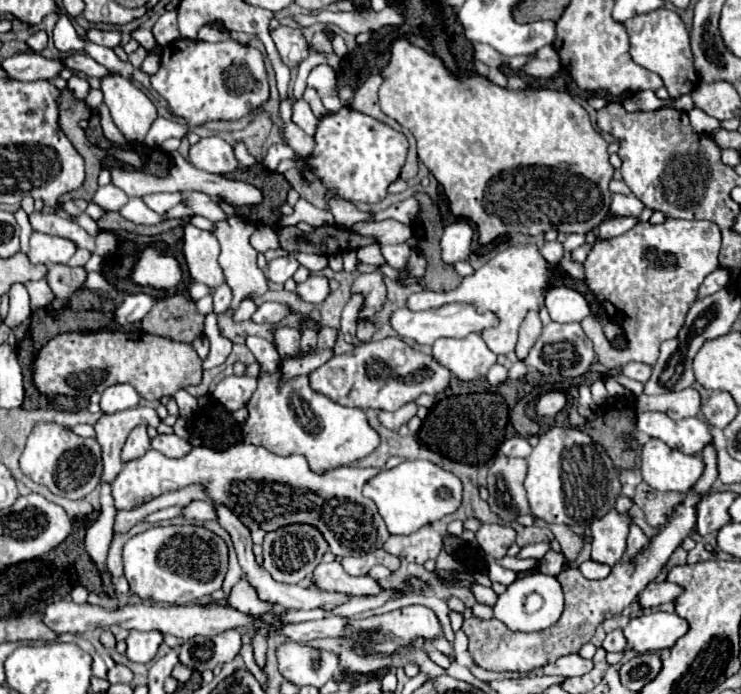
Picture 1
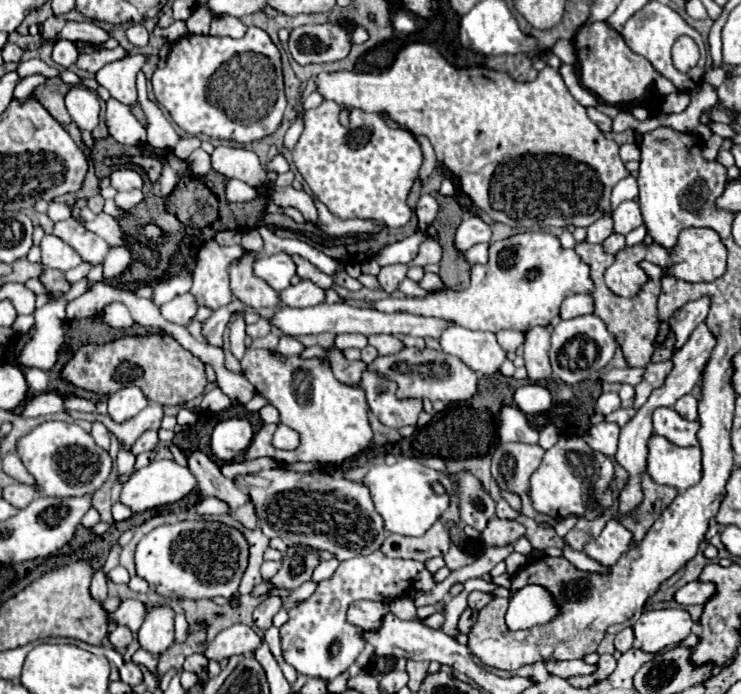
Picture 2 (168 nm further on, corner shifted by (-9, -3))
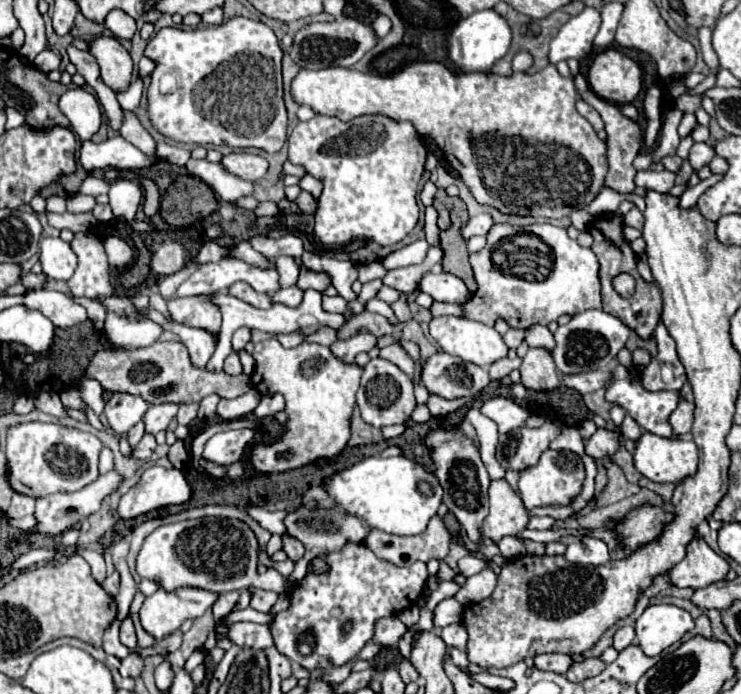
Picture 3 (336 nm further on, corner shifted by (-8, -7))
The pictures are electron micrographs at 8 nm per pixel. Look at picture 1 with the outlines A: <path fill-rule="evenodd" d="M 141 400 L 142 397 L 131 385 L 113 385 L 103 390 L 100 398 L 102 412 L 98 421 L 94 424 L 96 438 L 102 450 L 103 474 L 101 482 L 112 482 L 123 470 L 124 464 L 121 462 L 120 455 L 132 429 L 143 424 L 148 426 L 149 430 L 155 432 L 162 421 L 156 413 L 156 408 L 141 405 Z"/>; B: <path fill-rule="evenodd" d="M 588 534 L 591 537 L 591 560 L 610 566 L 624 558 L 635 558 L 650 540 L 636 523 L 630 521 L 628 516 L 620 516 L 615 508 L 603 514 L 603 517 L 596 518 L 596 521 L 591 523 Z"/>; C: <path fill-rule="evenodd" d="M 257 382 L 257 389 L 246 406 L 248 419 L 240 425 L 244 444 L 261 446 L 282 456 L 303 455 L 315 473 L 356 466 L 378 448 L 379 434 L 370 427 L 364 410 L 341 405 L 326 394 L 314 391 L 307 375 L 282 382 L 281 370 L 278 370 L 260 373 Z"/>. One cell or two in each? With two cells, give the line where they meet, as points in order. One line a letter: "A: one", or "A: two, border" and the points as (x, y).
A: two, border (140, 405), (138, 404), (117, 412), (101, 413)
B: two, border (629, 520), (625, 541), (626, 557)
C: one

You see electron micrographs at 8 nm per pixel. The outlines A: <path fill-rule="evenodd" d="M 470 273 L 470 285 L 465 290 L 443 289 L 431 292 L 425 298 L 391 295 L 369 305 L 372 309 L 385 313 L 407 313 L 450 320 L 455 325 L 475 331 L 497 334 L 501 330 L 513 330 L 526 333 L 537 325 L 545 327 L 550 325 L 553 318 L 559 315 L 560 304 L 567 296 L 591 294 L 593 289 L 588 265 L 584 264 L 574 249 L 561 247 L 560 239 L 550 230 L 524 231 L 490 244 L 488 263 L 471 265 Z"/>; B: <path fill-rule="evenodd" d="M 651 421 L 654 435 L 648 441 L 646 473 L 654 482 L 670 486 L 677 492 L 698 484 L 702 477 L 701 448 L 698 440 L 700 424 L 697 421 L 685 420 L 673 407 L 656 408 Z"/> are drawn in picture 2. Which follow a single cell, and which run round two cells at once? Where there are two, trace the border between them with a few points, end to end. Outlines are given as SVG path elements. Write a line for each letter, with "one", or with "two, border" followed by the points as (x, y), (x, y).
A: one
B: two, border (654, 435), (661, 435), (678, 446), (698, 447)

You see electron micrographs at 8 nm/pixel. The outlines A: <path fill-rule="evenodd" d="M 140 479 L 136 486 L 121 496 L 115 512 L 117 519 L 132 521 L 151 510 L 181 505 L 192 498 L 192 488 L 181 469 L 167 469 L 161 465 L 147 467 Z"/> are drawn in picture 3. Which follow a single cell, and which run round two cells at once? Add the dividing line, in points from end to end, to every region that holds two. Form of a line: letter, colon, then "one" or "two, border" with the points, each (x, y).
A: one

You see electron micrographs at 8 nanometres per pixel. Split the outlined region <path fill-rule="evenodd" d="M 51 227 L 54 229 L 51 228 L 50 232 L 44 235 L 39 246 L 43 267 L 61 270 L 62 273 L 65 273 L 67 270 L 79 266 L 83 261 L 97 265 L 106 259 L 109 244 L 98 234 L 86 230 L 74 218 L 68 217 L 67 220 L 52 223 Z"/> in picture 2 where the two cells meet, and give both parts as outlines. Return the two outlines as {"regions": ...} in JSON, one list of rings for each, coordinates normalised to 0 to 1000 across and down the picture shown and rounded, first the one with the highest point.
{"regions":[[[[92,313],[90,317],[70,321],[69,327],[73,327],[67,331],[69,337],[97,354],[111,376],[131,382],[143,373],[147,352],[132,337],[116,331],[100,314]]],[[[69,334],[59,339],[53,357],[57,366],[55,379],[62,386],[82,389],[88,393],[112,378],[108,366],[97,354],[89,352],[78,340],[72,340]]]]}

